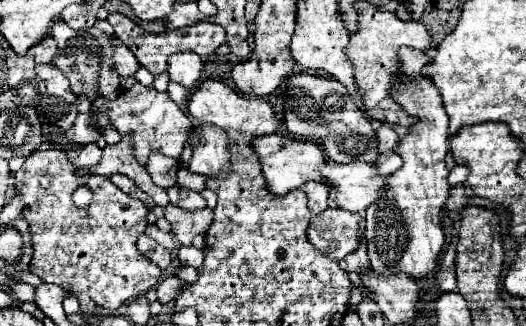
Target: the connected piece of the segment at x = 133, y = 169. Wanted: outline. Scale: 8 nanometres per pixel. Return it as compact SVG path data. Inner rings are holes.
M122 137L122 141L118 145L108 145L104 147L102 151L102 159L98 165L94 165L94 169L76 169L80 175L104 175L104 177L110 177L114 173L122 173L126 177L130 177L132 181L136 181L136 185L148 193L156 205L160 207L166 207L170 201L168 201L168 195L162 187L154 185L152 179L150 179L150 173L146 173L146 167L142 167L134 155L132 155L134 147L132 147L132 141L130 137Z

